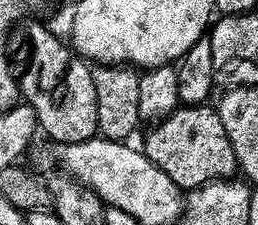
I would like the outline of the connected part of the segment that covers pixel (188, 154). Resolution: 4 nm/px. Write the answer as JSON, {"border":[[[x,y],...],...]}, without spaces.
{"border":[[[178,106],[176,111],[156,120],[150,127],[153,128],[145,135],[144,153],[179,188],[192,189],[221,181],[238,170],[227,129],[223,129],[223,121],[212,106]]]}

